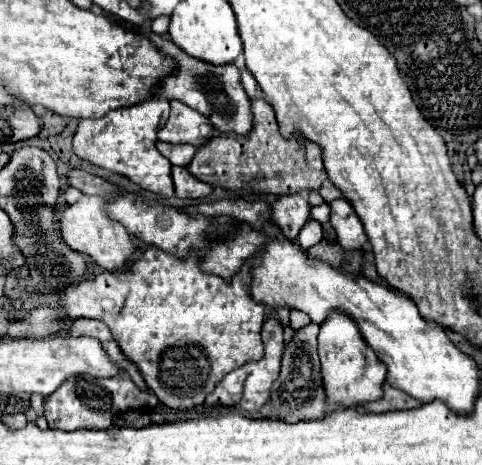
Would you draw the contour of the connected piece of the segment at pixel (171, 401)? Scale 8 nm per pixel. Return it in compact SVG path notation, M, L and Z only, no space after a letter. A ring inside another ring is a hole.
M150 246L136 262L120 272L102 272L94 280L84 278L78 284L70 284L62 294L62 308L70 318L98 318L106 322L126 358L138 364L146 386L170 408L192 408L202 404L228 372L250 360L260 360L264 354L260 328L266 306L252 298L250 260L244 262L230 282L226 282L222 276L204 272L196 252L180 258Z

